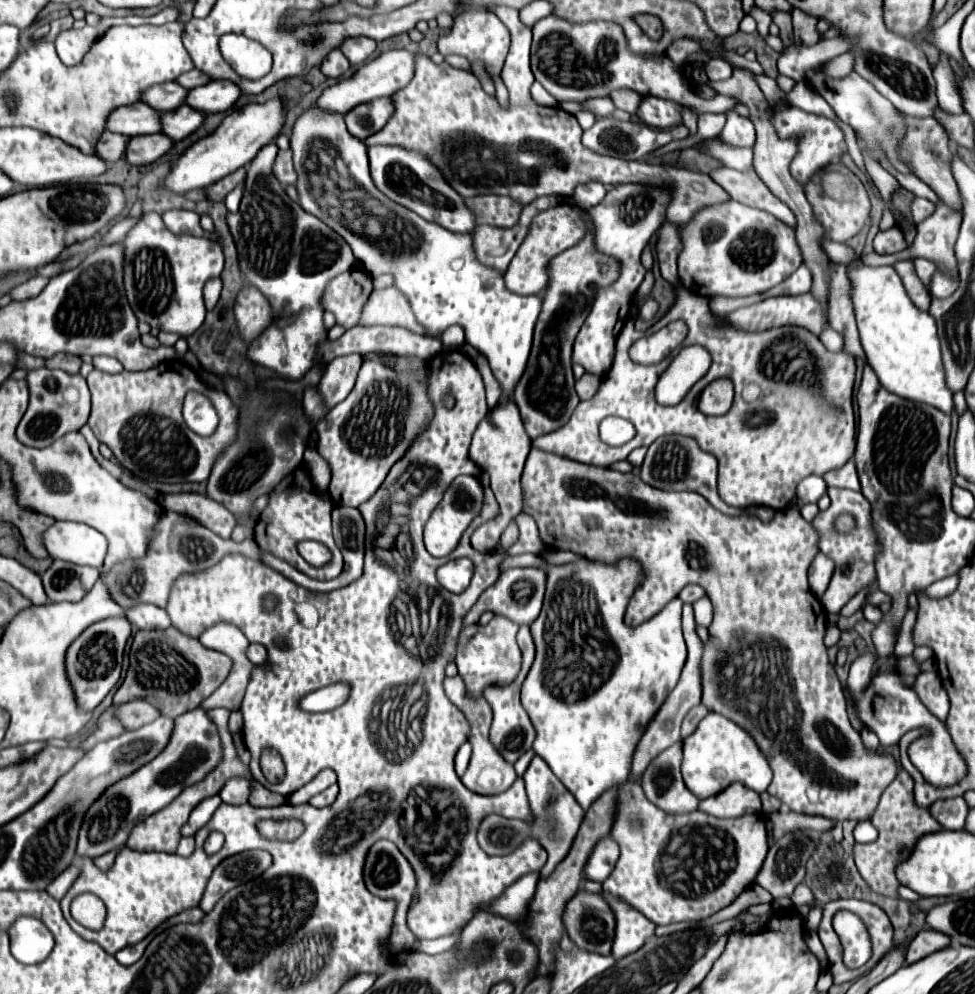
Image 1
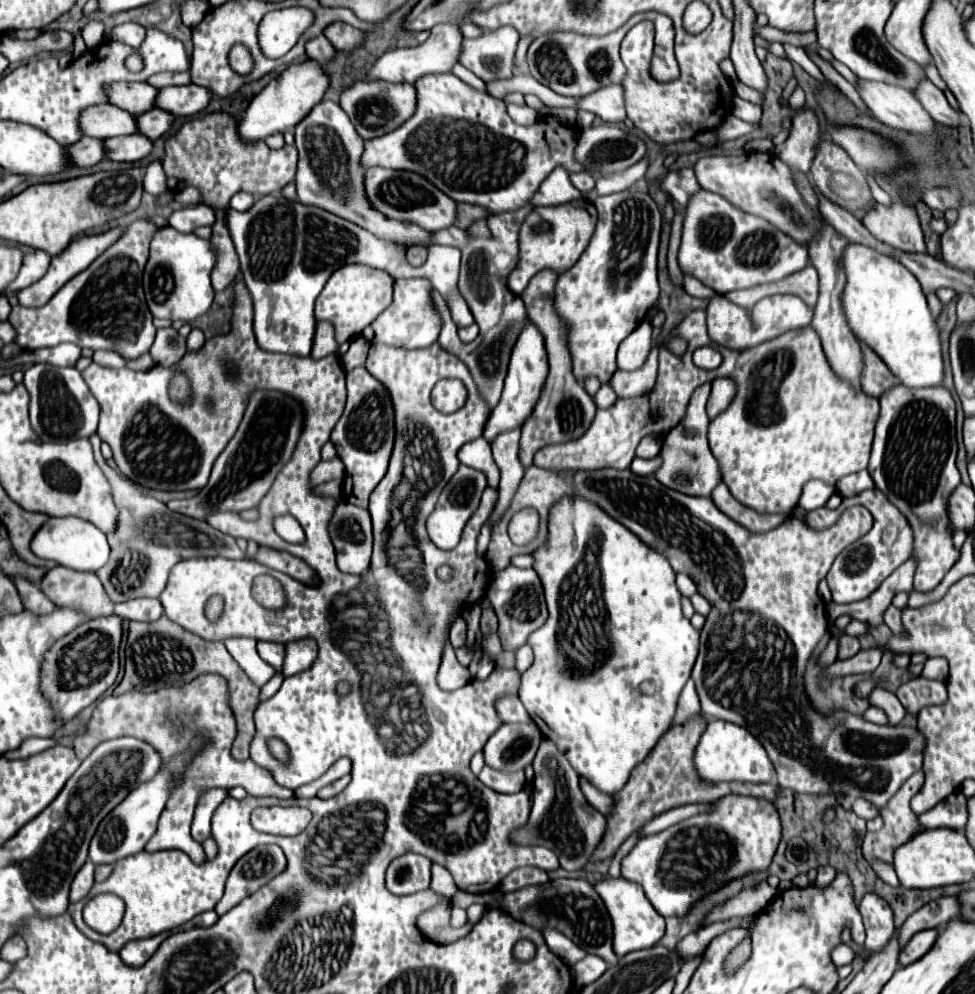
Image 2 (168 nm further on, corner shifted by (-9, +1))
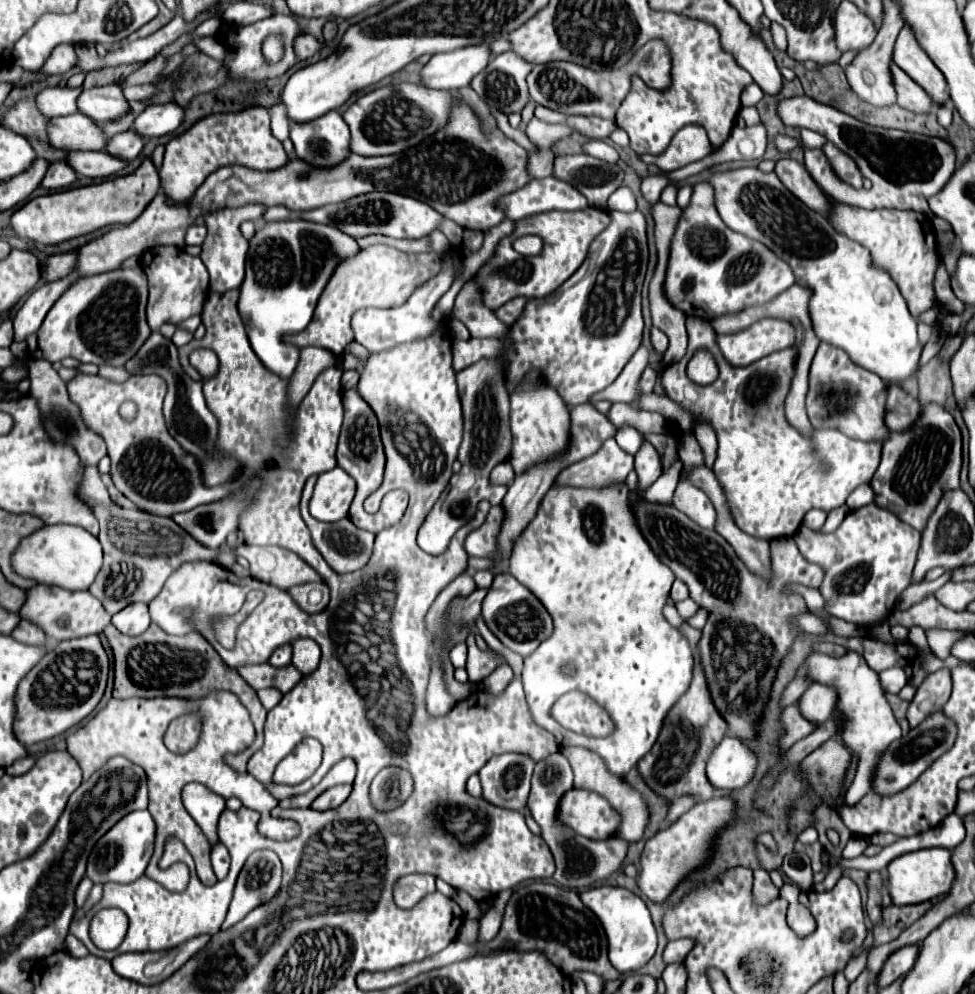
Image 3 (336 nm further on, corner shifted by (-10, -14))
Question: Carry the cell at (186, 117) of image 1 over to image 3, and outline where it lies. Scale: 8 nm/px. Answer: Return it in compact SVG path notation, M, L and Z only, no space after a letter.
M128 130L128 132L122 132L118 136L112 136L108 142L106 142L106 152L110 156L116 156L120 160L134 160L140 150L144 146L144 138L140 138L136 132Z

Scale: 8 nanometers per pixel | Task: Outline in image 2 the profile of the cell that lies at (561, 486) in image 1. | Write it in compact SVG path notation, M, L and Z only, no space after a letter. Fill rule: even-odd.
M531 465L525 471L525 477L519 485L513 505L509 507L509 513L505 513L505 517L497 523L497 529L493 529L485 557L495 571L501 571L511 565L511 557L519 553L533 553L545 545L549 511L561 497L565 497L565 493L583 497L589 503L599 505L609 517L625 525L643 543L663 553L665 559L671 563L673 571L689 575L695 581L699 593L713 605L713 611L705 621L705 629L701 629L699 657L691 675L701 697L701 711L707 717L741 725L751 735L755 735L775 765L781 789L791 789L795 793L815 797L829 793L843 795L849 799L861 797L873 803L877 811L881 811L897 793L897 789L905 783L905 779L921 769L925 739L921 739L921 733L917 729L903 725L875 725L869 723L863 715L855 715L849 711L833 709L831 713L821 713L811 703L805 691L803 679L807 661L811 659L811 653L829 629L825 603L817 593L817 585L821 579L825 579L837 553L841 553L853 541L861 539L873 527L873 517L865 507L853 505L845 509L837 523L827 529L813 529L803 521L789 517L779 527L767 533L751 533L743 525L735 523L731 517L727 517L723 511L719 511L711 497L683 495L679 491L663 487L655 477L639 477L629 469L549 471ZM525 507L533 507L539 511L539 535L529 545L517 547L507 535L507 525L511 517Z

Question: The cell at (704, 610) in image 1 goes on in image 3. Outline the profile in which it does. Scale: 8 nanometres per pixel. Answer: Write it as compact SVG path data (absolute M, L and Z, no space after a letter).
M686 598L686 600L682 600L682 602L676 604L676 610L678 610L678 614L680 614L684 620L688 620L688 618L698 610L698 604L696 604L692 598Z

